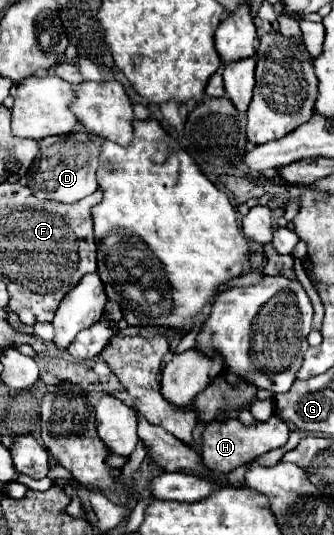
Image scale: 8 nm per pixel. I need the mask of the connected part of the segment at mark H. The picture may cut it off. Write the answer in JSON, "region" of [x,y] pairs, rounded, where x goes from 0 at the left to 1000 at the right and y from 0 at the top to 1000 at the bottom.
{"region":[[[811,778],[793,789],[763,789],[751,796],[734,796],[710,781],[686,781],[674,789],[638,785],[626,796],[614,796],[602,852],[608,852],[608,864],[620,875],[632,875],[638,882],[674,886],[674,882],[704,879],[710,871],[740,867],[746,860],[757,860],[793,845],[811,845],[811,841],[847,834],[859,826],[859,819],[865,819],[865,796],[859,796],[859,789],[847,789],[829,778]]]}

